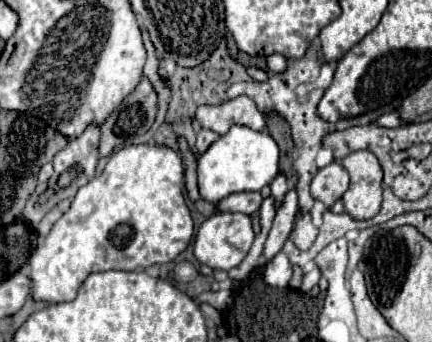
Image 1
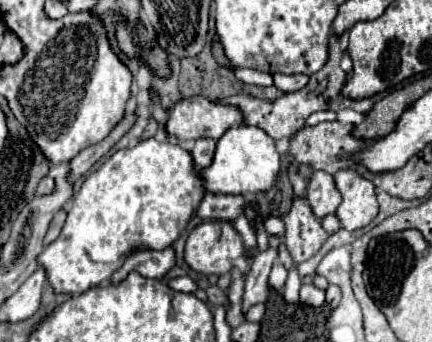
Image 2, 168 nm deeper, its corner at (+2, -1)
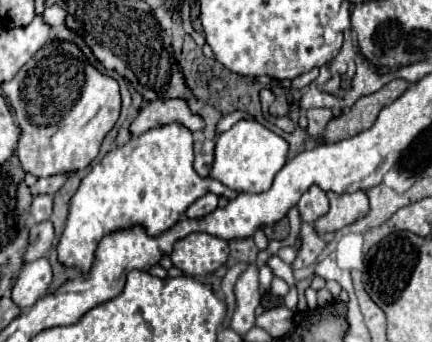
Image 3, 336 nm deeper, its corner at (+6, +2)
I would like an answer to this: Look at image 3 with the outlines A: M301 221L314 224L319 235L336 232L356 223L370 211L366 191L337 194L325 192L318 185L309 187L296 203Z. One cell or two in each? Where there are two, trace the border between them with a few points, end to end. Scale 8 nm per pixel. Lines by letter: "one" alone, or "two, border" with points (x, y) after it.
A: two, border (326, 192), (329, 208), (313, 223)

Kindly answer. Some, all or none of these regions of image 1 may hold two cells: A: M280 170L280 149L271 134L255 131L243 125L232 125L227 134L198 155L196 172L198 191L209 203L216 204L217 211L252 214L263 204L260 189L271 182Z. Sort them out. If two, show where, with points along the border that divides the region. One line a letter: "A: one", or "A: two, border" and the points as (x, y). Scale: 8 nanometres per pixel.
A: two, border (259, 191), (232, 192), (216, 204)

